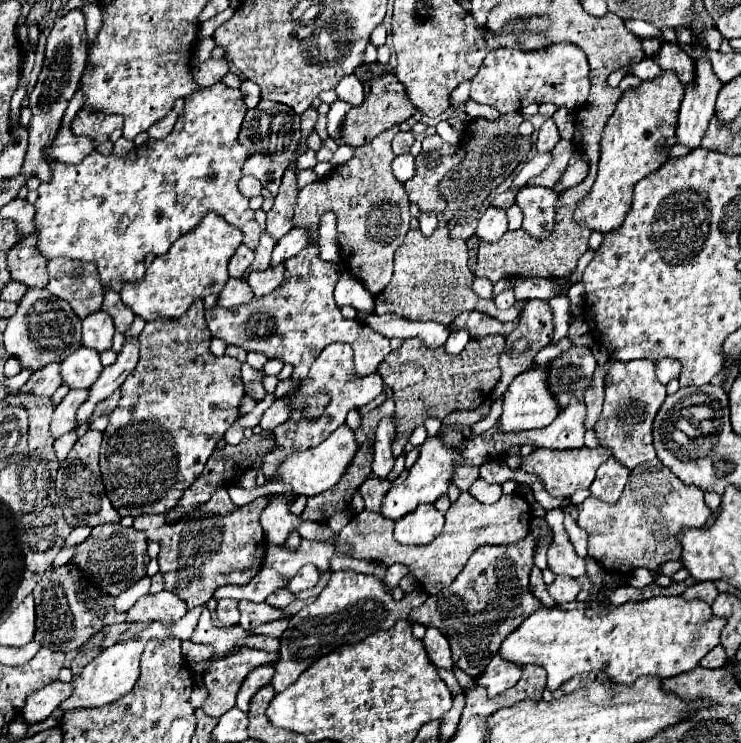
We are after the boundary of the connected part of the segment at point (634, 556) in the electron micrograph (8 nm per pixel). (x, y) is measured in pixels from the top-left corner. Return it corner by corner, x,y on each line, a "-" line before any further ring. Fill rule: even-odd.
652,459
630,471
618,503
586,499
578,515
578,525
588,531
588,555
600,561
606,571
626,575
644,567
656,573
666,561
680,559
682,545
678,535
684,529
704,527
710,515
702,489
684,485
670,469
664,469
658,459

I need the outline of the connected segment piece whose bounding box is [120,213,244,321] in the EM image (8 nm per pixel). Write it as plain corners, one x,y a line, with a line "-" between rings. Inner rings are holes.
206,213
196,229
180,237
168,253
156,257
146,269
146,275
140,283
128,283
122,287
120,297
136,315
146,321
162,317
176,319
184,315
194,299
202,299
210,293
220,293
228,281
228,261
242,243
242,231
234,225
228,225
218,213

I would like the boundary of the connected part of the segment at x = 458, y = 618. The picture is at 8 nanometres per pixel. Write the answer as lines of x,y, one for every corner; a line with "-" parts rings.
532,531
528,539
522,541
522,545
514,547
480,545
456,581
438,595
430,595
428,601
424,601
420,609
412,609
408,617
410,621
418,621
426,627
440,629
450,641
456,667
460,667
470,677
480,675
490,657
500,649
500,643
506,639
506,635
542,607
542,601
532,597
528,587
528,575
534,565
534,547
540,535
542,531

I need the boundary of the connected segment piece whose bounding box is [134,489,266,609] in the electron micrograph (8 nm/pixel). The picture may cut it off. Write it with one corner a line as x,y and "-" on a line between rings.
218,489
212,499
174,525
166,525
164,515
140,515
134,529
142,531
148,541
160,545
158,563
166,581
166,589
186,601
188,609
204,605
212,593
222,585
246,585
262,567
264,531
260,527
260,513
266,507
264,497
236,507
226,489

